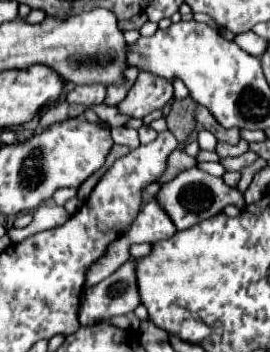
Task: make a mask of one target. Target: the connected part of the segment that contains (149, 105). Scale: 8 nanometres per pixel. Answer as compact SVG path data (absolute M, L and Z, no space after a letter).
M140 72L128 96L118 104L120 112L132 118L144 118L146 114L164 108L174 96L172 84L150 72Z

